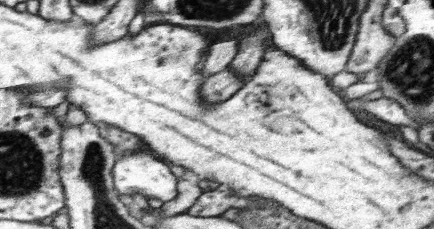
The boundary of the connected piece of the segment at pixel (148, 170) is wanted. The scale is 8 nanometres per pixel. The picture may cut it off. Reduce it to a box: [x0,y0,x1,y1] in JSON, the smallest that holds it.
[113,150,179,203]

